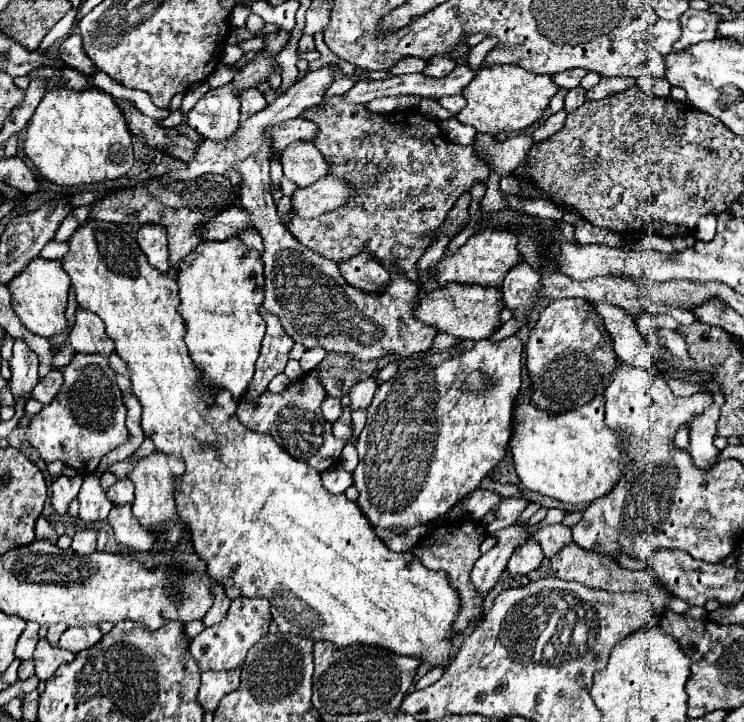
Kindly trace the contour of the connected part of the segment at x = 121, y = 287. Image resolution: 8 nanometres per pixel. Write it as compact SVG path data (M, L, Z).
M101 220L85 222L77 228L77 232L73 232L73 236L69 238L69 254L61 262L63 262L63 268L69 274L71 284L75 288L77 304L81 304L81 308L89 308L91 312L95 312L103 320L103 324L107 328L107 336L111 336L111 340L115 342L115 352L127 364L129 380L131 380L131 392L141 400L141 406L143 406L141 428L143 428L145 436L153 440L155 450L181 456L181 460L185 462L185 472L183 472L183 476L177 478L177 496L175 496L177 514L181 516L181 520L191 530L193 548L195 548L197 556L207 562L207 572L211 574L211 578L213 580L233 578L233 582L241 588L243 596L269 600L273 620L277 622L277 626L283 634L289 632L289 634L297 634L297 636L311 636L315 642L317 640L329 640L329 642L337 644L339 648L349 646L349 644L381 646L381 648L387 648L395 654L421 658L423 662L431 662L431 664L449 662L449 650L451 650L449 634L451 634L451 624L453 624L453 620L459 612L459 596L449 586L447 574L445 572L433 572L433 570L425 568L417 558L413 558L411 552L397 554L397 552L389 550L387 544L373 534L373 526L361 514L361 510L357 508L355 502L347 500L345 494L331 494L323 488L321 474L317 470L309 468L305 462L291 458L285 450L281 450L277 446L277 442L273 438L259 434L259 432L253 432L253 430L249 432L245 426L241 426L241 422L237 420L237 414L235 414L237 402L233 400L233 396L229 392L211 392L213 402L205 400L203 390L201 390L203 388L201 372L197 372L197 368L195 368L195 364L193 364L193 360L187 352L187 346L185 346L185 332L187 330L185 330L183 318L177 312L177 306L179 306L177 280L171 278L169 274L161 274L153 266L149 266L149 262L145 260L145 254L141 252L137 240L133 240L133 236L129 232L125 232L117 224L101 222Z

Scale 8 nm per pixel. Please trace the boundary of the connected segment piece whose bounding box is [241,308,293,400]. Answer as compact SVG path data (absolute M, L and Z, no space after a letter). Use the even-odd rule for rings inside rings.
M259 308L259 312L267 322L267 334L262 341L253 384L249 384L249 388L245 390L245 396L241 396L243 400L255 400L257 396L261 396L261 392L267 390L267 384L271 382L271 378L283 372L289 360L289 352L293 348L293 340L285 334L277 316L273 316L271 312L265 312L265 308Z

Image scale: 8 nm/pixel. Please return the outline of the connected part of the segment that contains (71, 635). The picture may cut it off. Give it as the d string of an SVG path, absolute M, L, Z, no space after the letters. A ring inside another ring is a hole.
M81 626L81 628L69 628L63 632L59 646L63 650L69 650L73 654L91 648L93 644L97 644L101 640L101 630L97 626Z

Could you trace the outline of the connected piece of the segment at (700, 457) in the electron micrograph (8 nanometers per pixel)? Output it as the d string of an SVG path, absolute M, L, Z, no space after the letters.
M701 388L703 392L710 392L713 396L713 402L697 416L693 416L687 426L689 426L689 446L687 452L693 458L695 468L701 470L709 470L719 462L719 450L713 446L713 438L715 438L715 428L717 428L717 420L719 420L719 408L723 406L725 397L721 392L709 390L709 388Z

